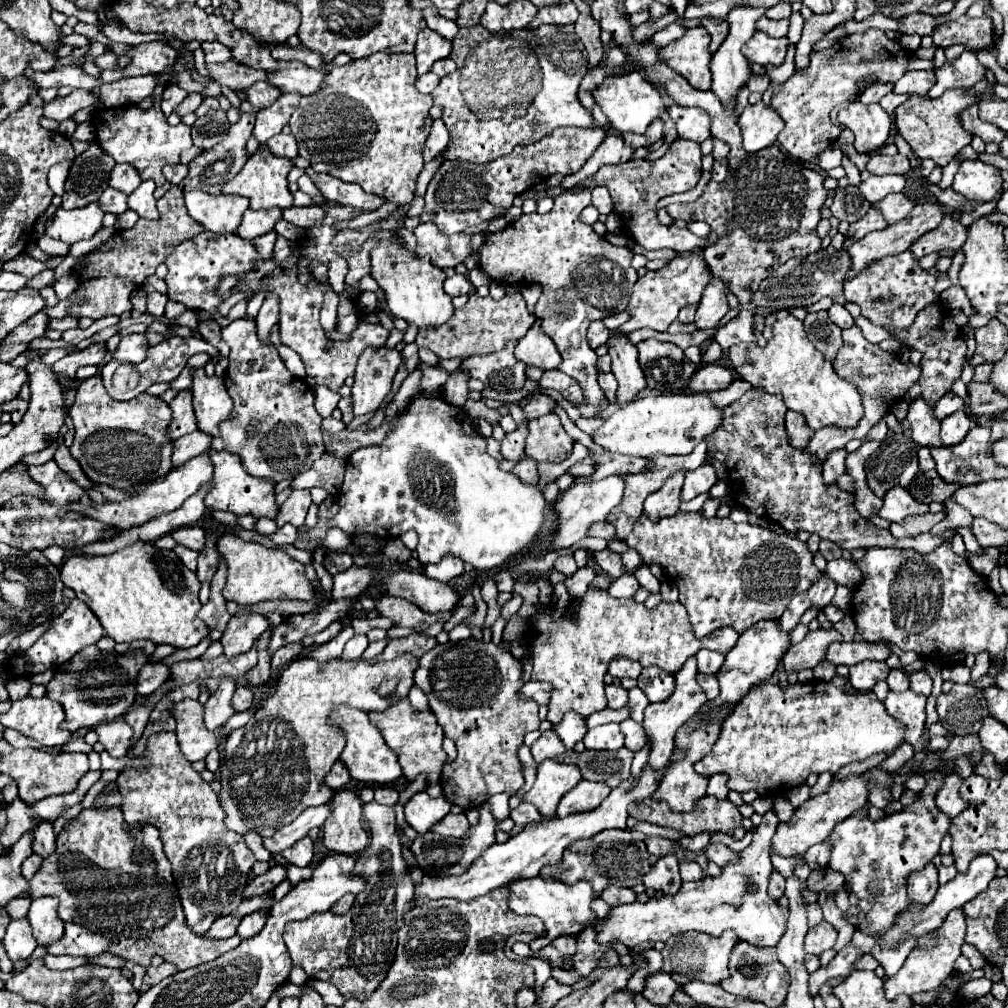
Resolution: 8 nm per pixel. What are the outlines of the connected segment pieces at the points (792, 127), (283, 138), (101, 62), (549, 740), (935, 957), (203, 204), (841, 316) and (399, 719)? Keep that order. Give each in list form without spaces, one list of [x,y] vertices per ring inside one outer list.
[[[879,29],[853,33],[839,39],[831,49],[813,51],[811,65],[803,73],[793,73],[787,83],[781,85],[781,91],[771,99],[771,109],[777,111],[785,121],[785,129],[777,137],[779,145],[795,159],[813,163],[815,155],[833,145],[841,135],[841,129],[829,119],[831,109],[837,103],[857,97],[861,93],[859,81],[863,77],[875,75],[877,83],[893,83],[907,71],[909,63],[917,59],[919,57],[915,53],[905,51],[897,41],[891,41],[885,31]]]
[[[279,133],[275,137],[271,137],[265,147],[269,147],[275,155],[279,157],[289,157],[289,159],[295,159],[299,153],[297,153],[297,143],[295,143],[295,137],[291,133]]]
[[[105,53],[105,55],[101,55],[101,57],[95,59],[97,67],[103,67],[103,69],[107,69],[107,67],[123,67],[123,65],[127,65],[127,61],[129,61],[129,59],[117,57],[117,55],[113,55],[113,53]]]
[[[553,729],[545,731],[533,745],[531,745],[531,753],[535,757],[537,763],[545,761],[545,759],[557,759],[563,761],[563,756],[567,749],[561,743],[561,739],[553,733]]]
[[[955,909],[955,911],[951,911],[947,915],[945,923],[939,927],[935,947],[929,949],[929,951],[913,949],[909,953],[909,957],[905,959],[903,967],[899,969],[899,973],[895,973],[893,977],[889,977],[885,981],[885,997],[893,1001],[899,993],[905,993],[905,995],[911,997],[911,995],[921,993],[921,991],[935,991],[935,989],[939,989],[943,985],[943,981],[947,979],[947,975],[951,975],[955,959],[961,955],[963,937],[965,937],[965,915],[963,915],[961,909]]]
[[[189,191],[185,195],[189,215],[213,233],[233,233],[241,215],[249,209],[249,199],[237,195],[207,195],[205,191]]]
[[[835,303],[835,305],[829,309],[829,317],[831,317],[831,321],[833,321],[835,325],[839,325],[841,329],[847,329],[847,327],[853,325],[851,313],[849,313],[843,305],[839,305],[839,303]]]
[[[401,699],[381,713],[369,713],[369,717],[383,731],[387,745],[399,755],[403,777],[407,781],[415,781],[419,775],[427,775],[427,785],[437,785],[441,781],[441,769],[447,763],[447,755],[441,749],[443,729],[431,711],[415,711],[409,699]]]

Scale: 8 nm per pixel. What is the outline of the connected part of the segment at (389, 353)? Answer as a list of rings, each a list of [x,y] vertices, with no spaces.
[[[367,349],[357,361],[355,383],[351,387],[353,413],[375,413],[387,393],[391,391],[393,377],[401,363],[401,355],[395,349]]]

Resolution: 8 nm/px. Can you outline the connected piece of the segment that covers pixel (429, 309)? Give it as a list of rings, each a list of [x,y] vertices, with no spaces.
[[[381,241],[371,251],[371,277],[385,289],[389,313],[405,319],[407,323],[421,327],[439,327],[453,317],[451,297],[443,291],[445,273],[439,267],[431,267],[427,259],[411,257],[405,245]]]

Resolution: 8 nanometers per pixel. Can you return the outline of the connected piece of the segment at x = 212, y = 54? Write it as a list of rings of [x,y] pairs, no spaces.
[[[201,43],[201,49],[205,51],[205,61],[207,63],[225,63],[231,61],[231,51],[227,51],[227,47],[223,47],[223,43]]]

